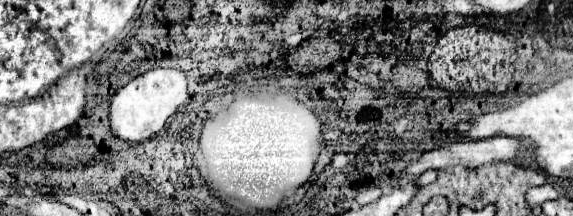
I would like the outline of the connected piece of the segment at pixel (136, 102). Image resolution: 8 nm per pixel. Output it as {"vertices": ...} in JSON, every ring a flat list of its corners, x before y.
{"vertices":[[154,68,144,72,142,76,128,82,124,88,118,90,118,94,112,98,110,106,110,126,114,136,128,140,128,142,140,142,156,132,160,132,166,124,166,120,188,100,188,78,178,68]]}

